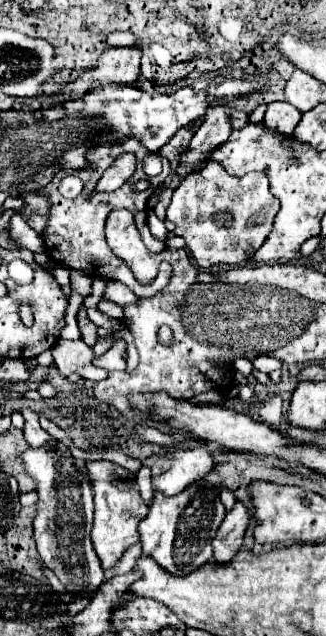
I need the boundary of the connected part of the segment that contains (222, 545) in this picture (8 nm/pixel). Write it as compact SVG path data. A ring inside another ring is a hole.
M236 501L236 505L226 513L222 525L218 527L218 533L212 541L214 547L214 561L226 563L234 557L234 553L240 549L246 527L250 521L248 507L242 501Z

